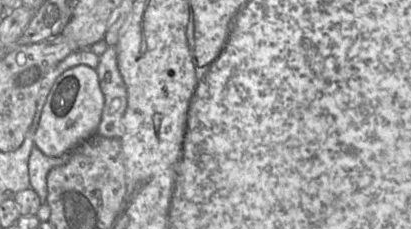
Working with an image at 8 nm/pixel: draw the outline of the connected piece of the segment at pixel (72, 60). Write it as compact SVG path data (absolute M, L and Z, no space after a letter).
M79 49L69 54L62 61L57 63L51 70L49 70L42 81L42 85L38 94L37 109L32 123L36 124L38 122L48 94L59 75L61 75L67 69L80 64L88 65L91 68L96 69L99 64L99 57L100 55L94 53L90 49Z

